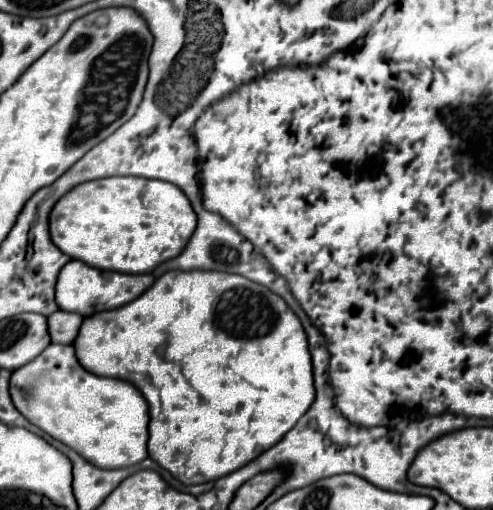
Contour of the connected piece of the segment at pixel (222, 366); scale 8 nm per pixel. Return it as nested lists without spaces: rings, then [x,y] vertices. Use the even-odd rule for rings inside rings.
[[[168,271],[162,277],[154,281],[154,285],[142,293],[142,297],[136,297],[136,301],[130,301],[128,305],[122,305],[120,309],[112,311],[100,311],[84,317],[82,327],[74,339],[76,359],[80,365],[98,375],[98,377],[114,377],[124,379],[132,383],[148,401],[148,455],[160,463],[166,471],[170,471],[180,483],[184,485],[196,485],[206,481],[216,481],[240,467],[244,467],[248,461],[256,459],[260,453],[276,445],[294,425],[296,421],[308,411],[308,407],[314,401],[314,381],[312,381],[312,361],[308,353],[308,341],[306,333],[298,321],[298,317],[290,311],[290,307],[284,303],[282,297],[272,293],[268,287],[254,283],[246,277],[234,275],[234,273],[222,273],[222,271]]]

